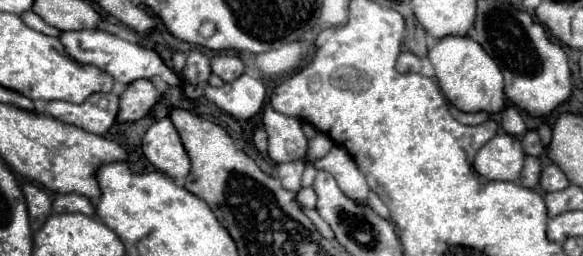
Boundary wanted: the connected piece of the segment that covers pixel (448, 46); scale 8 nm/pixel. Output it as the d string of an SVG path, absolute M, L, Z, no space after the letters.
M446 35L428 49L428 59L436 71L438 85L446 99L460 111L488 111L498 113L504 109L504 77L496 61L472 37Z

